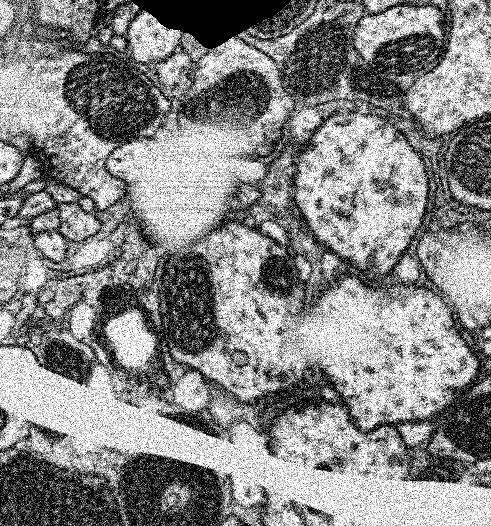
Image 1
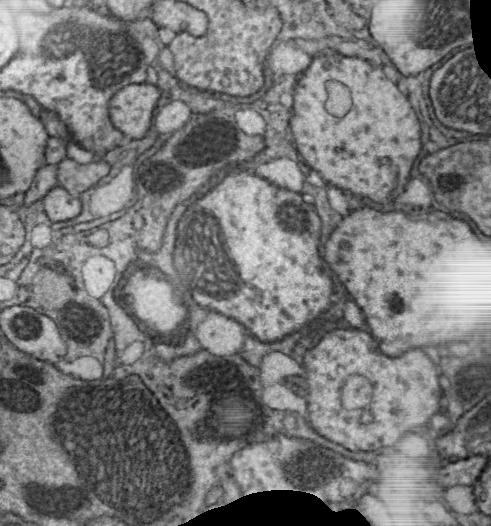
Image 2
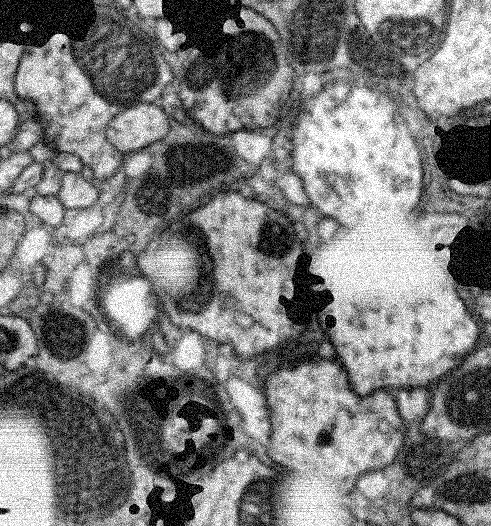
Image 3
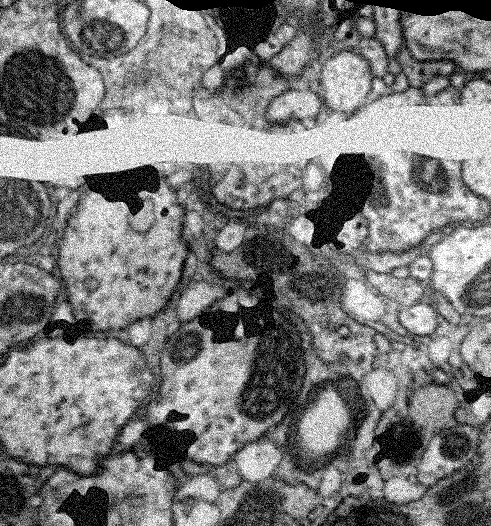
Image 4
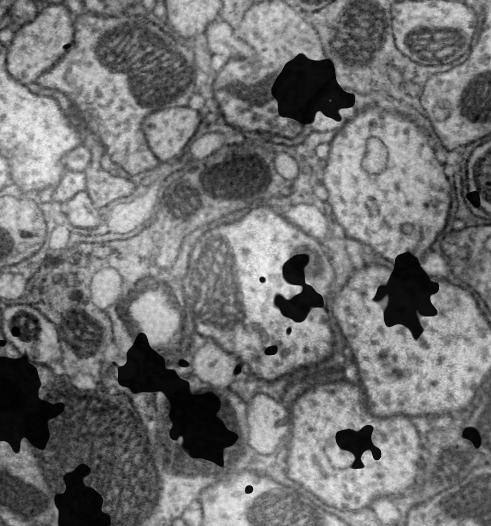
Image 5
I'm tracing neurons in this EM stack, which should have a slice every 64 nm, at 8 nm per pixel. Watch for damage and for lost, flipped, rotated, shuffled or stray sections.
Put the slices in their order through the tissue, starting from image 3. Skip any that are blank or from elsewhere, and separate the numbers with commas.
3, 1, 5, 2, 4

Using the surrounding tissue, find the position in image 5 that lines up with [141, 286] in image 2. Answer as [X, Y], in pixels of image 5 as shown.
[150, 309]

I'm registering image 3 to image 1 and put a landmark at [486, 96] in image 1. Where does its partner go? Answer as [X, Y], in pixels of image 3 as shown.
[485, 83]

